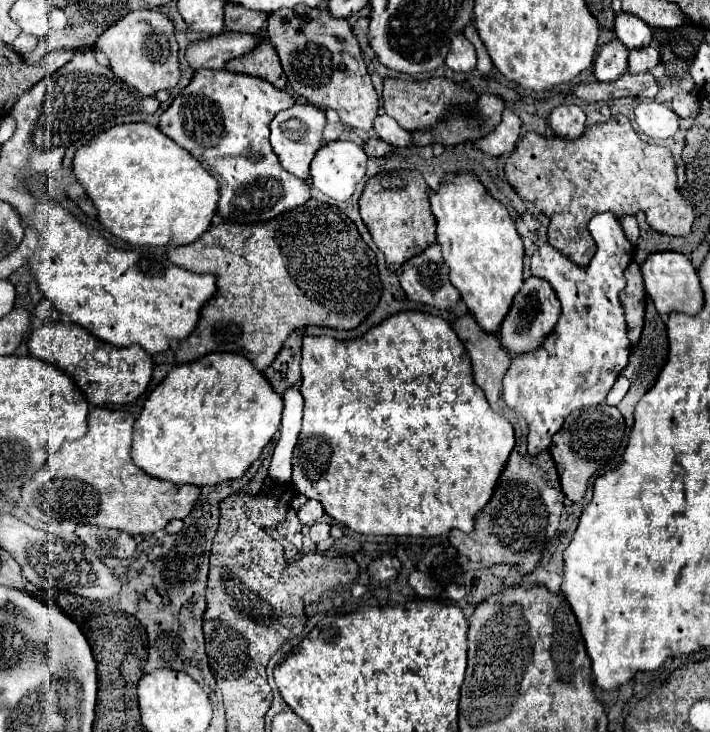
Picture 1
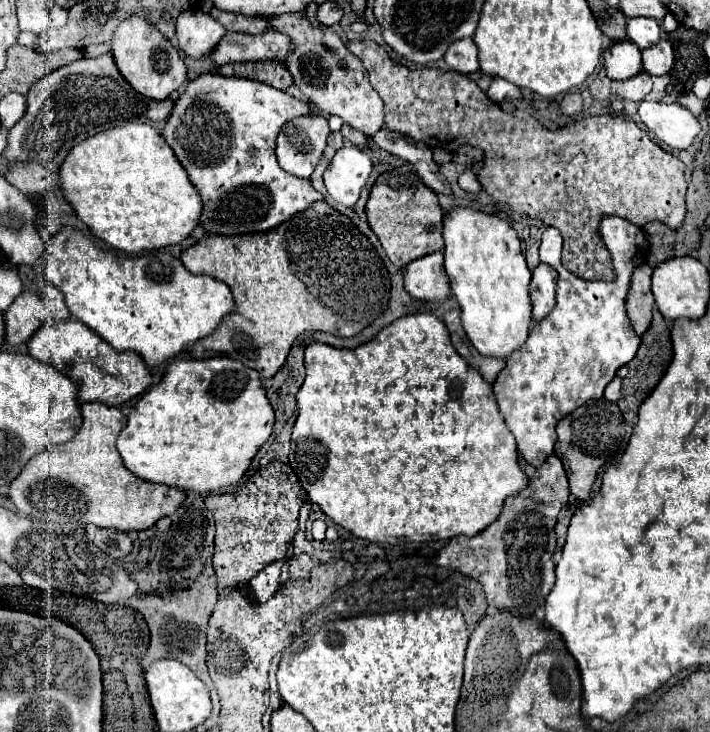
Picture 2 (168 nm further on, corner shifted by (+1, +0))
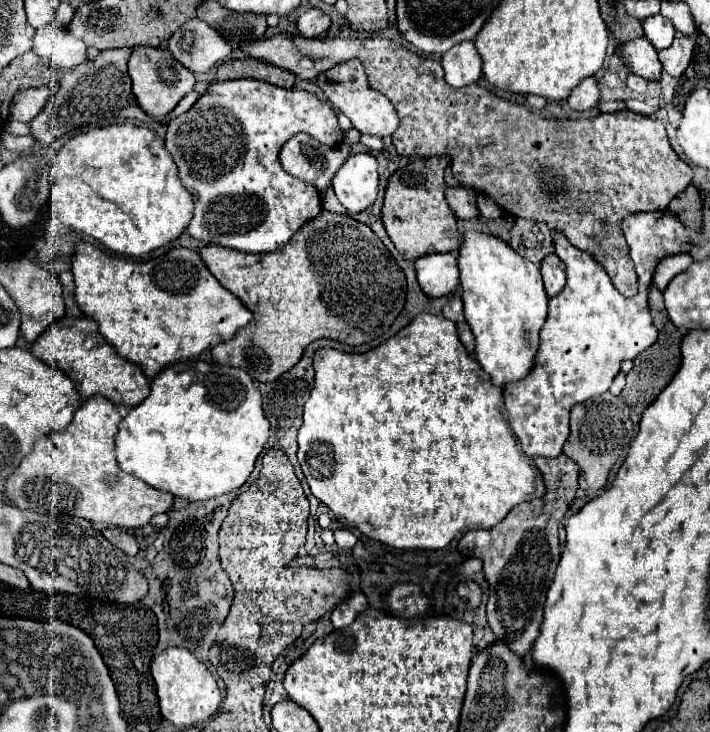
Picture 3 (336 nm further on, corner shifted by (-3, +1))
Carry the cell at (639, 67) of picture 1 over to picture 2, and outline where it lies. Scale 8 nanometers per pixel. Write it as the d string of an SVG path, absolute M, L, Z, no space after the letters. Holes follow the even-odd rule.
M663 39L661 43L643 51L643 69L649 75L667 75L673 67L673 61L675 61L675 55L669 39Z

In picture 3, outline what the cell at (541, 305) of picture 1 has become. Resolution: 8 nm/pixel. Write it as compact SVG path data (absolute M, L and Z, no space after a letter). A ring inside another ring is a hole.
M555 254L545 256L541 262L541 276L545 282L545 292L551 298L565 286L565 264Z

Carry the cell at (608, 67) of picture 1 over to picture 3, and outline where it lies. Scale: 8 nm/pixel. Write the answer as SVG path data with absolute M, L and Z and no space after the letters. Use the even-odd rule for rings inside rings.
M637 38L631 42L621 44L615 54L623 60L625 68L631 74L637 74L645 80L659 80L661 76L661 64L657 58L657 50L647 38Z

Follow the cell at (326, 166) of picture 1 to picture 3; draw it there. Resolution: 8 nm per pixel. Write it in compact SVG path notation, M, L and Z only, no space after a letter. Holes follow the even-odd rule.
M367 152L349 154L333 176L333 190L339 202L357 214L367 210L377 198L377 160Z

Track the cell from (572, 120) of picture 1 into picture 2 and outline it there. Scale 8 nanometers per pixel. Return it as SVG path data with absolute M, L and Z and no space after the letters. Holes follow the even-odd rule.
M567 93L561 101L561 111L567 113L567 115L577 115L583 107L583 99L581 99L581 93Z

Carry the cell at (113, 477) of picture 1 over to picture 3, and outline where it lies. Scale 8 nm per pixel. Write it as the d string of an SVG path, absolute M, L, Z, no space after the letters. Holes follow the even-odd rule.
M95 396L85 400L65 432L53 432L35 442L35 448L7 478L5 496L21 510L69 514L127 530L149 524L159 512L169 512L173 506L171 492L151 488L119 468L115 458L115 432L119 422L121 414L107 398Z

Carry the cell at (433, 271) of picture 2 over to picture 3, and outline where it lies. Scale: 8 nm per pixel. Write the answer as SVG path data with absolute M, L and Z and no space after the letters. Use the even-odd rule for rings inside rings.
M429 254L415 260L421 290L431 298L441 298L459 290L455 254Z

